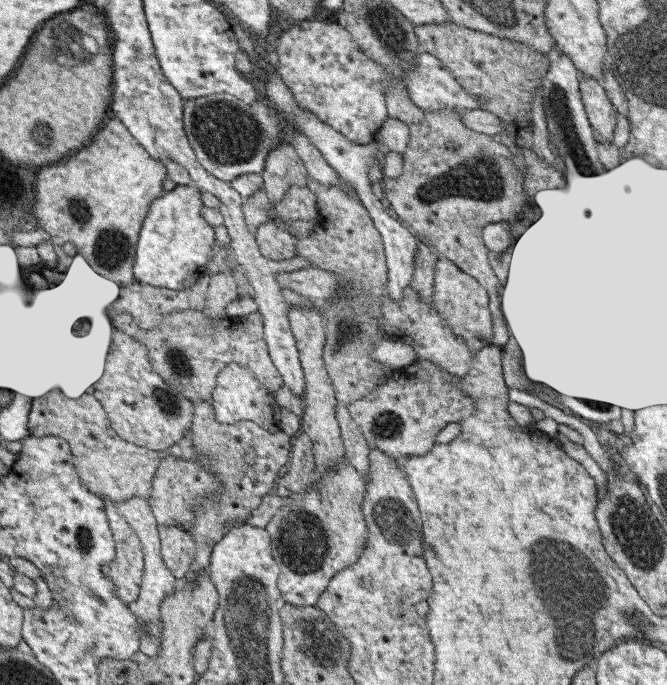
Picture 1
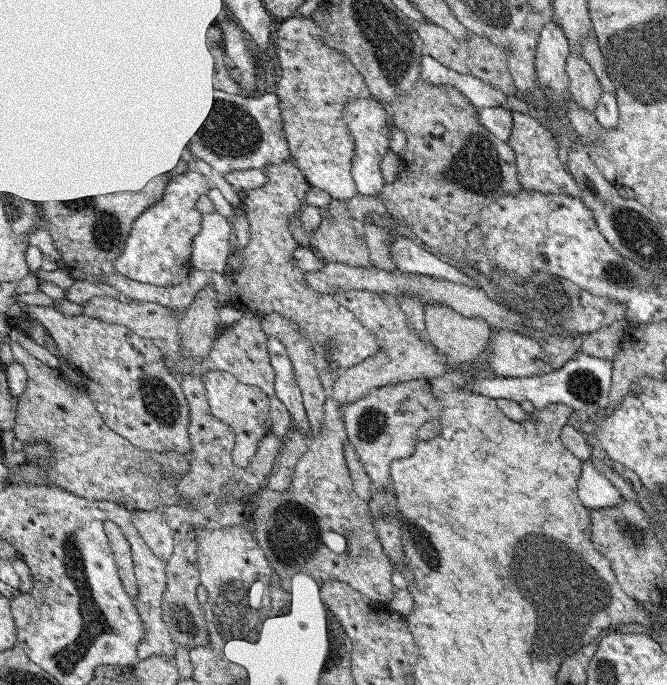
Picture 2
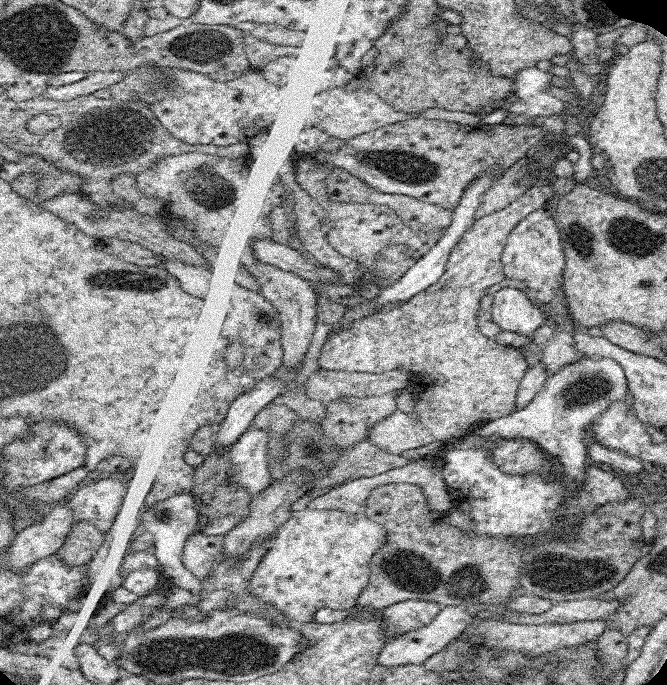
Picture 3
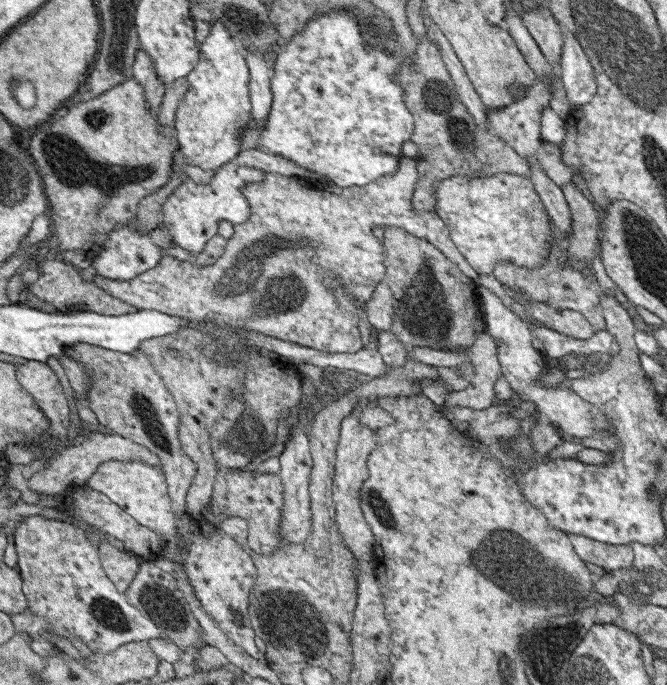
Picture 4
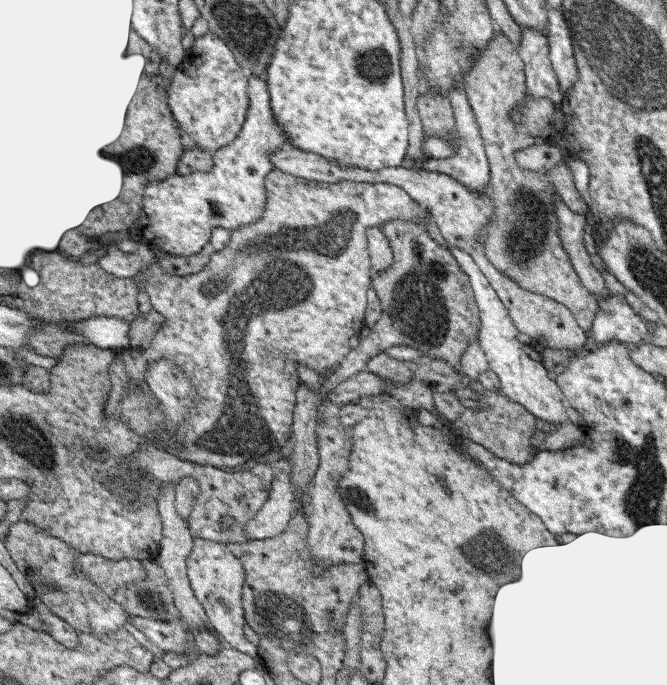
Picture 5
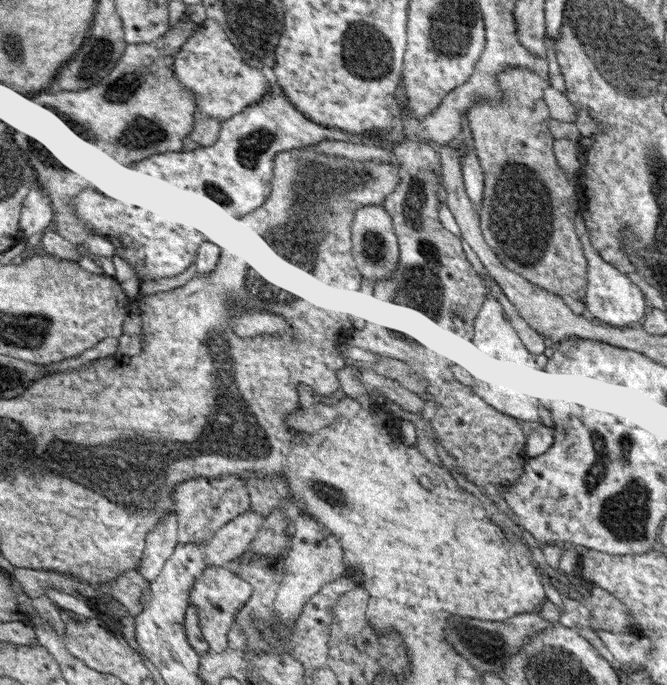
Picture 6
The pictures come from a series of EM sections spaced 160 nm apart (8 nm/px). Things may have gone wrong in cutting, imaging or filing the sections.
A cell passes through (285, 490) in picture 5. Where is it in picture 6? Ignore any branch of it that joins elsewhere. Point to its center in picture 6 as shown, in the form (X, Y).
(162, 632)

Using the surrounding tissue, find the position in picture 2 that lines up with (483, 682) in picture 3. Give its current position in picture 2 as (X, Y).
(516, 28)

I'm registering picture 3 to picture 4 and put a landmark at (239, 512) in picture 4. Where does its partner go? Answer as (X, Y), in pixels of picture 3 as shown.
(246, 160)

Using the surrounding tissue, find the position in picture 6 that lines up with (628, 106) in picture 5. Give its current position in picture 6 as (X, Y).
(632, 97)

